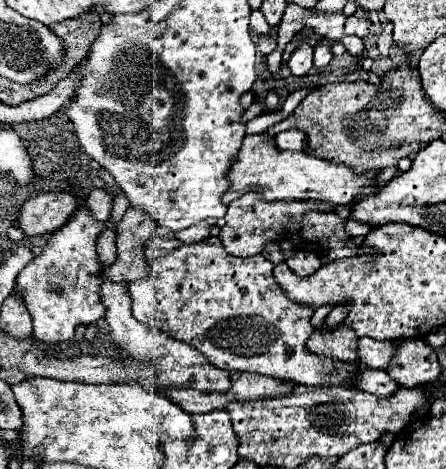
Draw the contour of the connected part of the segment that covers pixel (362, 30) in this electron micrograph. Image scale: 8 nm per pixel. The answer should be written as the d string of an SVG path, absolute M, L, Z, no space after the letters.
M350 16L344 24L344 32L346 34L354 34L358 38L366 38L370 34L370 26L372 22L366 20L366 18L356 18L356 16Z

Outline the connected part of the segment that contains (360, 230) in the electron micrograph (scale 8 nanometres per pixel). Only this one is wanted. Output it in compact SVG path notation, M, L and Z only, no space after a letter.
M346 220L344 230L346 230L350 236L366 236L366 234L372 230L372 226L364 226L362 222L356 222L356 220Z

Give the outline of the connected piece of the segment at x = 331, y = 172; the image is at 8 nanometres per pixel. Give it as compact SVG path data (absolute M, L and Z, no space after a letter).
M254 134L254 136L246 136L236 160L232 162L226 180L230 182L230 188L224 192L224 196L220 198L226 206L232 200L242 198L248 192L256 192L260 194L264 200L324 200L330 204L342 204L342 206L350 206L354 202L358 202L362 196L372 194L376 188L370 188L370 180L376 176L378 172L368 172L362 176L352 174L348 168L344 166L336 166L318 158L312 158L304 152L284 152L278 150L274 140L268 138L266 134Z

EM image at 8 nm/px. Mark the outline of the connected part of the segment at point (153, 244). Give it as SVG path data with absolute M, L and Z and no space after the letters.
M154 236L148 246L146 246L146 258L158 258L162 254L166 254L166 250L172 250L176 246L180 246L182 242L178 242L176 238L166 238L166 236Z

